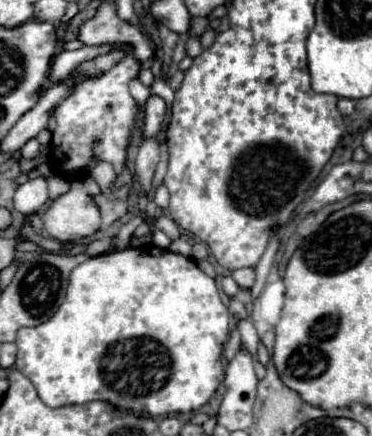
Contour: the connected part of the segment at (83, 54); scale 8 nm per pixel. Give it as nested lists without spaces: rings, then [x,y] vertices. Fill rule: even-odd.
[[[102,45],[102,47],[82,47],[82,49],[72,51],[72,53],[60,53],[58,57],[54,57],[54,63],[52,63],[52,69],[50,69],[50,81],[60,83],[60,81],[72,77],[72,71],[80,63],[94,59],[98,55],[104,55],[110,49],[112,49],[112,45]]]

